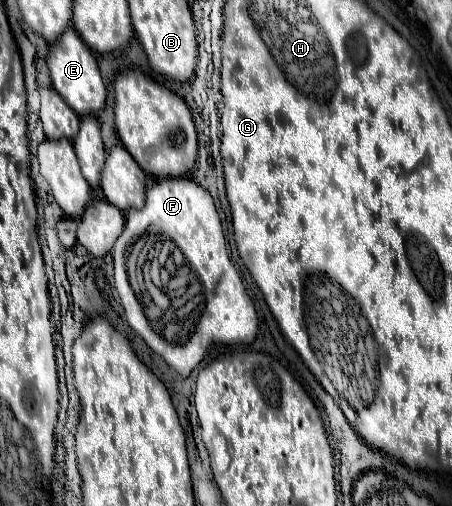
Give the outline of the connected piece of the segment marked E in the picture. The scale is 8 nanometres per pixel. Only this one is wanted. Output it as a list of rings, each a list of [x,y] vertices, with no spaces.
[[[68,28],[58,44],[50,46],[48,52],[48,70],[52,76],[52,88],[64,98],[64,102],[78,114],[78,116],[98,116],[98,112],[106,106],[106,86],[102,82],[96,58],[86,44],[82,44],[82,38],[74,28]]]

